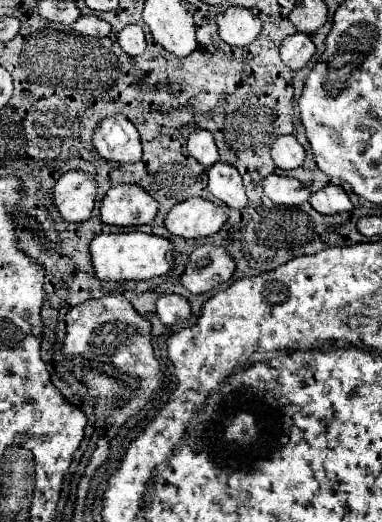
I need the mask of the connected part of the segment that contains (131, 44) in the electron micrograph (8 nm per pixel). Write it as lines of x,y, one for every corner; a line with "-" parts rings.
130,24
126,28
122,28
118,34
116,34
116,40
120,44
120,48
130,54
130,56
138,56
144,52
146,48
146,40
144,40
144,32
140,26
136,24

